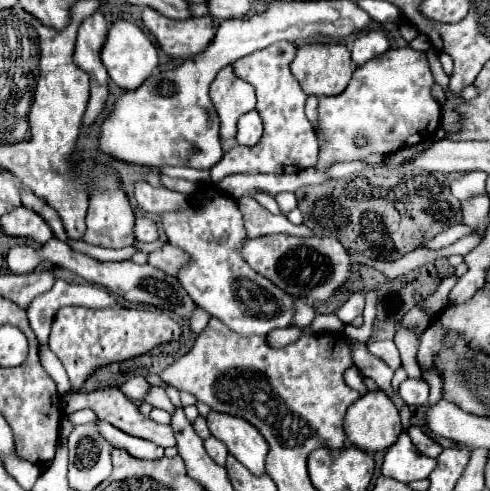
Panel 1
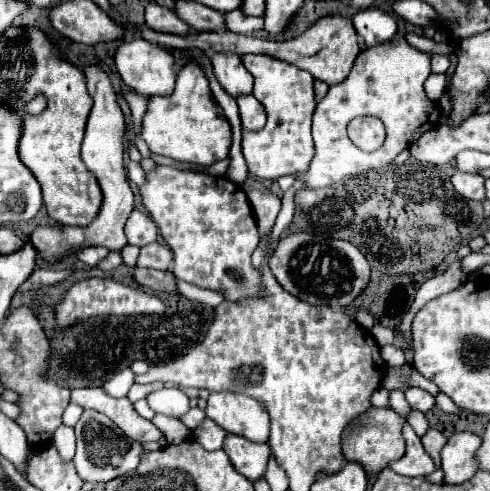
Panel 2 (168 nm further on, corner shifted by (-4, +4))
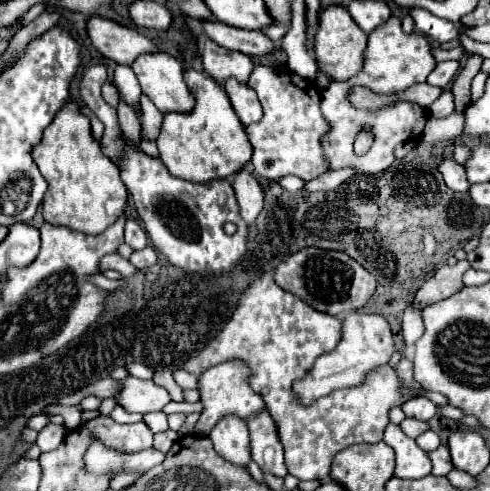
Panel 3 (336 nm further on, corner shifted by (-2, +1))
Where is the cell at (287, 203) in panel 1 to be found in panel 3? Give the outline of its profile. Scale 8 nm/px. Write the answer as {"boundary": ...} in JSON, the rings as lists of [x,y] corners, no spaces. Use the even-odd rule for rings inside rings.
{"boundary":[[[281,177],[279,181],[277,181],[285,191],[289,191],[289,193],[297,193],[297,191],[301,191],[303,189],[303,185],[305,185],[305,181],[303,179],[297,179],[297,177]]]}

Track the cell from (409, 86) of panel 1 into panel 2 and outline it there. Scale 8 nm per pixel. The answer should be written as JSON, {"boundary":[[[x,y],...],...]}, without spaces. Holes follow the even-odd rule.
{"boundary":[[[395,34],[391,40],[387,40],[387,44],[377,44],[377,46],[361,50],[357,60],[355,60],[355,64],[353,64],[351,74],[341,84],[331,86],[327,96],[317,104],[317,110],[313,114],[315,158],[311,162],[311,168],[305,174],[299,174],[295,178],[307,182],[309,188],[323,188],[323,186],[337,184],[345,176],[355,176],[355,174],[371,170],[371,168],[377,170],[377,168],[389,166],[397,158],[397,154],[401,150],[409,148],[409,144],[419,140],[419,136],[423,134],[425,126],[435,126],[439,122],[437,106],[427,98],[427,94],[423,90],[423,82],[427,80],[429,74],[431,74],[431,54],[409,46],[407,40],[401,34]],[[357,116],[375,116],[375,118],[379,118],[385,124],[387,138],[385,138],[385,144],[379,150],[367,154],[367,152],[361,152],[359,148],[355,148],[355,144],[349,140],[347,124],[353,118],[357,118]]]}

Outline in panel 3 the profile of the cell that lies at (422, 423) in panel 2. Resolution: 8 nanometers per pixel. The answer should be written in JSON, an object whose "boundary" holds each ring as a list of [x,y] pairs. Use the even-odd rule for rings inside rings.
{"boundary":[[[427,429],[427,431],[421,433],[415,441],[417,441],[417,445],[423,447],[425,451],[433,451],[433,449],[437,449],[437,445],[439,445],[439,435],[437,435],[433,429]]]}

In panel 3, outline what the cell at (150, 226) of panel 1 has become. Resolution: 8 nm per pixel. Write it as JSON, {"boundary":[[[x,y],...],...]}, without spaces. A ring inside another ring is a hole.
{"boundary":[[[129,219],[127,225],[125,225],[125,243],[131,245],[133,249],[147,247],[147,233],[145,233],[145,229],[133,219]]]}

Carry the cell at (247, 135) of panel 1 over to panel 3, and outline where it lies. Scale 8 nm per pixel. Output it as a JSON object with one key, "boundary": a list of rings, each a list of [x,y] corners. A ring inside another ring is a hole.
{"boundary":[[[229,79],[229,83],[225,83],[225,93],[227,93],[239,121],[245,127],[251,123],[257,123],[263,117],[261,103],[259,103],[257,95],[253,93],[253,89],[249,89],[247,85],[241,85],[235,79]]]}

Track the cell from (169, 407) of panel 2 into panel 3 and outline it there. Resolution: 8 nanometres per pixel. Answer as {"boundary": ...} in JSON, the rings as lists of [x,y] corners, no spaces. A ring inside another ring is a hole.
{"boundary":[[[123,379],[123,391],[117,395],[119,405],[123,405],[127,411],[139,411],[139,413],[151,413],[161,411],[169,401],[169,393],[163,387],[157,387],[153,381],[143,379]]]}

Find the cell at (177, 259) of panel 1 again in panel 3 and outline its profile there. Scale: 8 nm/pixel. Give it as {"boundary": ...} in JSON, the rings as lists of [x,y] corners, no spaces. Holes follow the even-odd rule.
{"boundary":[[[145,247],[145,249],[133,251],[133,255],[129,257],[129,261],[131,261],[139,271],[143,271],[143,269],[147,269],[147,267],[151,267],[151,265],[157,263],[157,253],[155,253],[153,247]]]}

